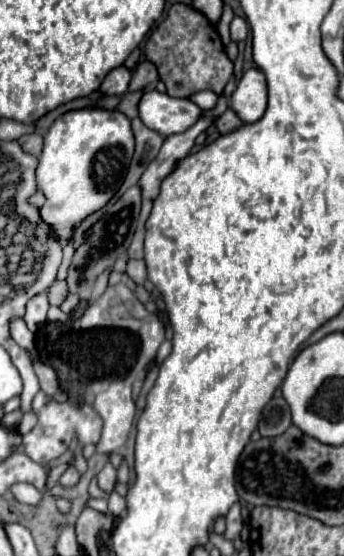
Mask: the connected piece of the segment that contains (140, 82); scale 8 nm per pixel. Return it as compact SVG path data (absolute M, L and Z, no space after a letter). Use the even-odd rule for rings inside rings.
M139 62L135 72L133 72L133 78L131 78L131 84L129 84L129 90L143 90L147 88L151 82L157 80L157 68L151 64L151 62Z

